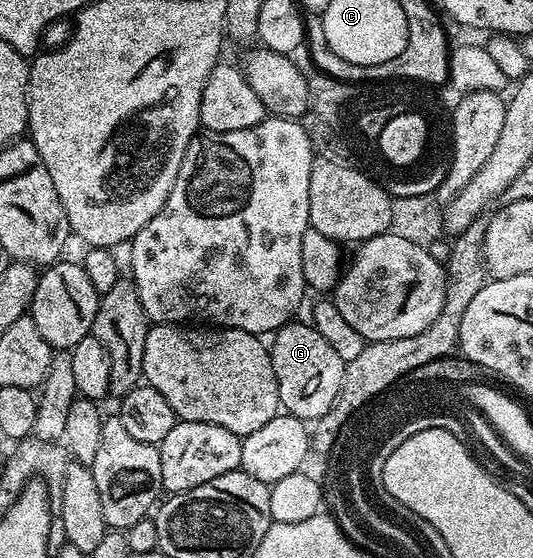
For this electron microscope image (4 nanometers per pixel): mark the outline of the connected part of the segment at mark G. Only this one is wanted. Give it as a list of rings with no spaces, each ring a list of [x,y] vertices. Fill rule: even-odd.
[[[291,321],[273,332],[268,350],[278,386],[281,410],[303,421],[317,421],[332,409],[340,393],[346,362],[309,322]]]

